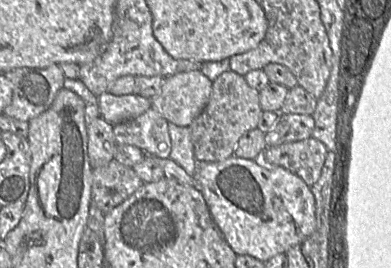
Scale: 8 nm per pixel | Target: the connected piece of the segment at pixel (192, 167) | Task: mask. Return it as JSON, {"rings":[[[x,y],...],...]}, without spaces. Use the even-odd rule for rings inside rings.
{"rings":[[[168,124],[171,139],[169,158],[175,161],[189,175],[195,175],[198,170],[198,161],[195,158],[190,128]]]}

